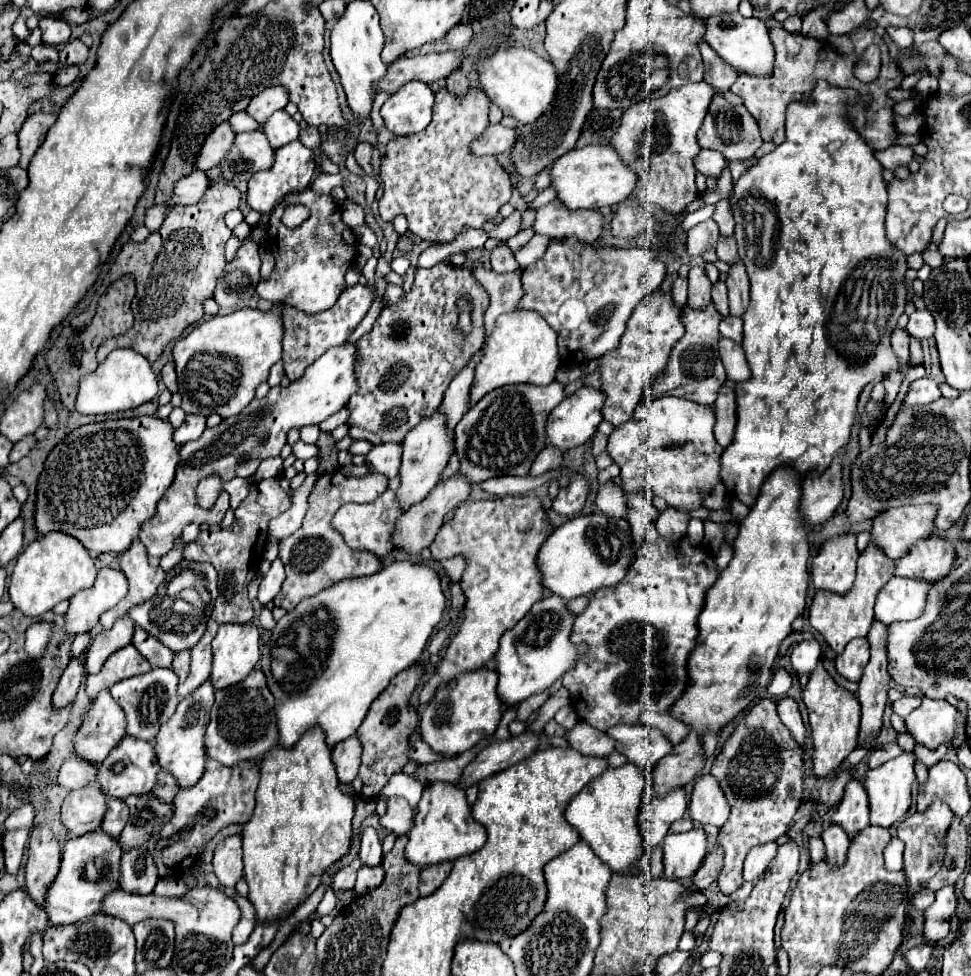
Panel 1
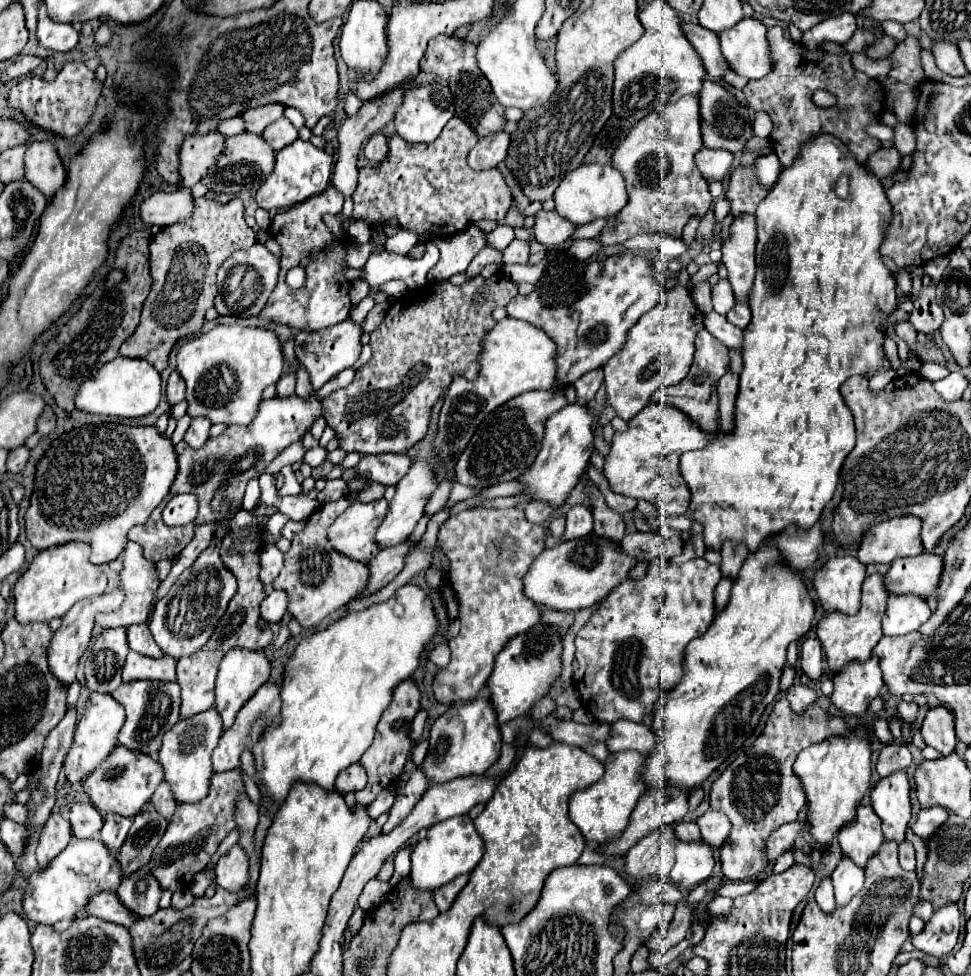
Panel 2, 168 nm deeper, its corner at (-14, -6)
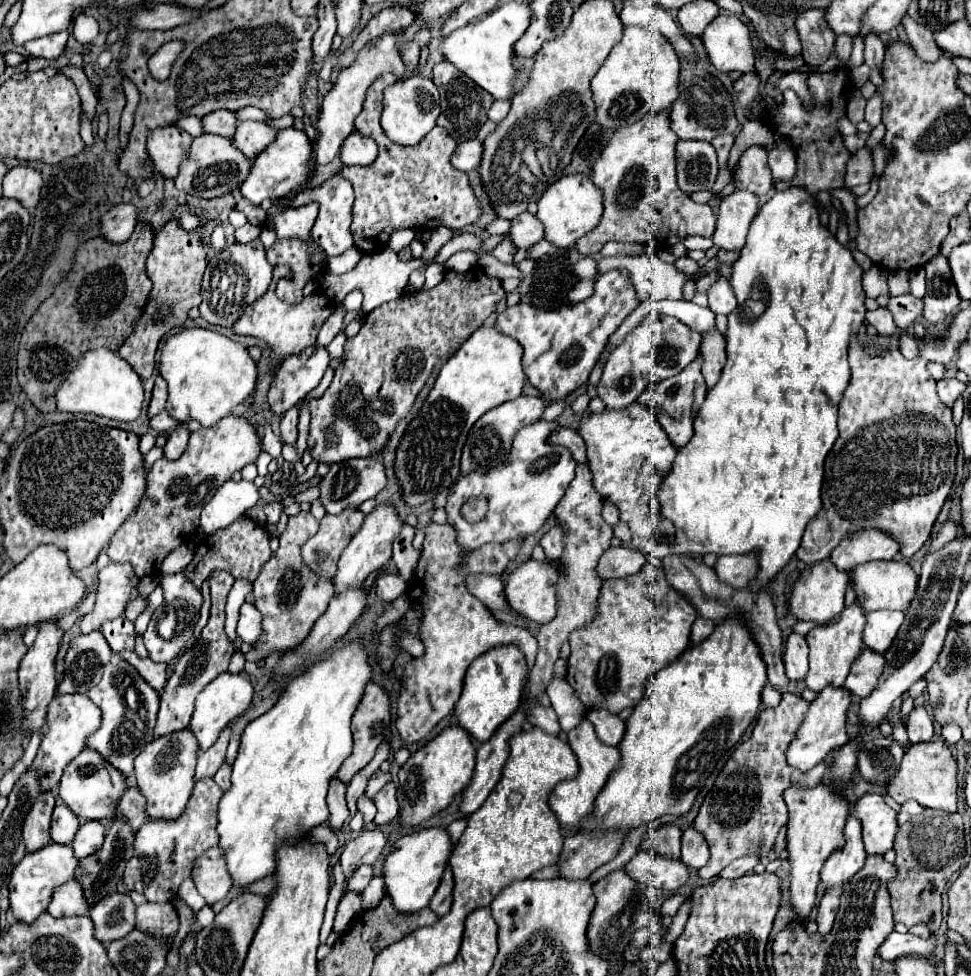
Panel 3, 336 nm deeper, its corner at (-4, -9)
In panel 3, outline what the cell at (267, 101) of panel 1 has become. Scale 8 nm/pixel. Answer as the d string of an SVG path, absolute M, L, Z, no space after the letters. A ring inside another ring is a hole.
M214 111L212 115L202 117L204 123L204 131L206 133L214 133L214 135L224 135L224 137L232 137L236 133L236 125L238 125L238 115L234 111Z

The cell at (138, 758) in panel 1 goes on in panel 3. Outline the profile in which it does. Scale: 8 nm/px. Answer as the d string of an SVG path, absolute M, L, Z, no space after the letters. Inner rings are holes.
M84 749L80 757L76 757L66 769L60 779L60 797L62 801L84 819L114 819L116 805L120 797L128 789L128 779L122 771L112 769L112 765L94 749ZM114 773L118 773L118 781L114 781Z

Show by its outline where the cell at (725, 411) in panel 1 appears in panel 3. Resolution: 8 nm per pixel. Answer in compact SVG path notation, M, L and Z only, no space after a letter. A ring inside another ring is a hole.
M712 331L712 335L704 335L702 341L702 357L704 357L704 367L702 375L706 379L708 389L712 389L722 375L722 369L726 365L726 341L718 331Z

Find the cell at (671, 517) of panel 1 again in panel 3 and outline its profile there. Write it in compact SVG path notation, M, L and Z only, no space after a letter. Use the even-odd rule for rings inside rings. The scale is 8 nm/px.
M624 545L610 547L600 559L598 573L604 579L628 577L632 573L638 573L644 563L646 563L646 559L644 559L642 551L638 551L638 549L630 549L630 547L624 547Z

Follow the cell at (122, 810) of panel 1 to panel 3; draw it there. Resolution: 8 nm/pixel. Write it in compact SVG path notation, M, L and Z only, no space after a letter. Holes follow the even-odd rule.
M84 821L72 843L74 855L78 859L86 859L94 855L104 843L104 835L106 835L106 827L102 821Z

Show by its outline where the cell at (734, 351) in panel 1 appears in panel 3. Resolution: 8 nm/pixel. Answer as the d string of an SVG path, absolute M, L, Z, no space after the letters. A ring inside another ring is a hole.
M664 299L652 305L652 311L664 313L664 315L672 315L676 319L680 319L684 325L688 325L694 331L700 331L702 335L712 331L716 325L716 315L710 309L698 307L692 301L672 301L672 299Z

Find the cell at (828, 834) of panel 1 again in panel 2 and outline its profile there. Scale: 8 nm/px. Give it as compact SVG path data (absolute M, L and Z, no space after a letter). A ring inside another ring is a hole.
M842 858L840 864L836 866L832 874L832 886L834 886L834 898L836 898L836 908L846 906L854 894L864 884L864 870L858 868L852 860Z

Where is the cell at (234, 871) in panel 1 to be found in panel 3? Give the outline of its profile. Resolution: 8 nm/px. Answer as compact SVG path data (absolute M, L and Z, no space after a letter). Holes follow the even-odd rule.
M212 847L200 859L196 859L192 879L198 887L198 893L206 899L208 905L224 899L232 887L232 877L226 869L224 851L220 847Z

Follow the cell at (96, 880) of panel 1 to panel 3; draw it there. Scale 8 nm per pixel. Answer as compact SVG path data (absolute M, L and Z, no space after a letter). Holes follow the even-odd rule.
M50 843L48 847L36 853L26 853L26 857L14 867L10 885L8 885L10 887L10 909L14 917L22 923L34 923L48 909L54 891L68 881L76 881L78 867L80 867L80 861L76 859L70 845Z

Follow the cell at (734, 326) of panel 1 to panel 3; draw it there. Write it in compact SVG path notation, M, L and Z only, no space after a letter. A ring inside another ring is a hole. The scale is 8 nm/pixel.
M718 277L718 281L710 287L708 301L710 301L710 309L716 315L730 315L736 309L736 297L726 277Z

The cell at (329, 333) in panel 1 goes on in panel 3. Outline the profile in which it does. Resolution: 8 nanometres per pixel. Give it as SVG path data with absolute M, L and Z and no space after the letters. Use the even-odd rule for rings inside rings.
M310 345L302 353L288 355L276 371L268 391L272 413L284 415L300 399L306 399L308 393L318 387L324 371L328 369L328 363L328 349L320 345Z

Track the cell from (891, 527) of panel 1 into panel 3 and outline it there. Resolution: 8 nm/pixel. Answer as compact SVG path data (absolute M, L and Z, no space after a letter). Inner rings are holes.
M864 529L840 541L836 551L832 551L832 563L840 571L852 571L856 565L874 559L894 559L900 553L896 539L880 529Z

